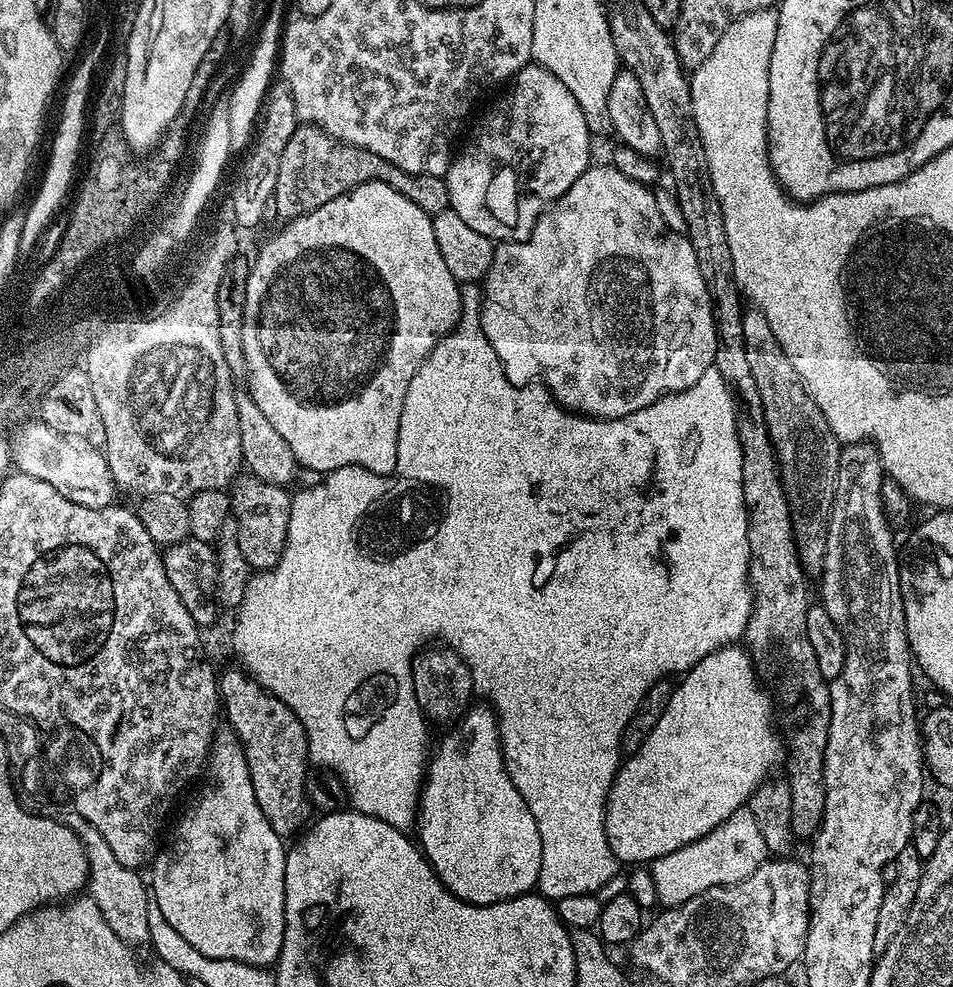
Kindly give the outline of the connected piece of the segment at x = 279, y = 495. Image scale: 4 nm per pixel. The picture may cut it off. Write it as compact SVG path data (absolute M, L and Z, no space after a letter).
M251 474L245 477L245 480L237 479L230 492L238 546L242 546L242 554L249 569L267 570L273 568L284 553L286 530L290 526L292 496L287 487L268 484Z

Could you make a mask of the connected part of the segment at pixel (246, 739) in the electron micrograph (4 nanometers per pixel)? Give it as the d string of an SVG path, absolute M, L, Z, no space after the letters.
M235 667L221 671L218 676L222 710L228 714L227 725L236 731L246 754L254 798L270 822L273 837L295 837L309 823L308 815L314 812L306 783L310 775L306 730L286 702L271 696L243 667Z

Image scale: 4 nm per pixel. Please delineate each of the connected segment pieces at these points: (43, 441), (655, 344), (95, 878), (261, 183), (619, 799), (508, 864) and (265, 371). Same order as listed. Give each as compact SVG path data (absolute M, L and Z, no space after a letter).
M33 418L29 424L21 423L19 427L11 433L11 463L17 469L30 478L42 478L42 482L50 482L70 502L78 502L78 506L90 506L91 508L109 508L117 499L118 487L116 479L110 474L107 455L103 451L91 448L89 444L81 444L78 440L72 440L69 436L58 434L58 430L50 430L44 421Z
M589 166L589 167L588 167L588 169L586 169L586 170L585 170L585 172L583 172L583 173L582 173L582 174L581 174L581 175L580 175L580 177L579 177L579 178L578 178L578 182L574 182L574 183L573 183L573 184L572 184L572 185L571 185L571 186L570 186L570 190L566 190L566 194L562 194L562 198L558 198L558 199L557 199L557 200L556 200L556 202L555 202L555 204L553 204L553 205L551 205L551 207L549 207L549 208L548 208L548 209L547 209L547 211L545 211L545 213L544 213L544 215L543 215L543 216L541 216L541 217L540 217L540 221L538 221L538 222L537 222L537 223L536 223L536 229L534 229L534 231L533 231L533 232L532 232L532 234L531 234L531 236L529 236L529 237L528 237L528 239L527 239L527 240L525 240L525 241L523 241L523 242L504 242L504 243L501 243L501 244L500 244L500 245L499 245L499 247L497 247L497 248L496 248L496 249L495 249L495 251L493 251L493 254L492 254L492 265L491 265L491 266L490 266L490 270L489 270L489 271L488 271L488 275L487 275L487 276L485 276L485 277L484 277L484 279L483 279L483 281L482 281L482 296L492 296L492 300L496 300L496 304L504 304L504 308L508 308L508 312L516 312L516 316L524 316L524 320L528 320L528 324L532 324L532 332L536 332L536 336L540 336L540 352L544 352L544 364L548 364L548 372L544 372L544 381L543 381L543 382L542 382L542 383L543 383L543 385L544 385L544 387L545 387L545 388L547 388L547 389L548 389L548 391L549 391L549 392L551 392L551 393L552 393L552 397L554 397L554 398L555 398L555 400L557 400L557 401L558 401L558 403L560 403L560 404L561 404L561 405L562 405L562 406L563 406L563 407L564 407L564 408L567 408L567 409L568 409L568 411L570 411L570 412L574 412L574 413L577 413L577 414L579 414L579 415L581 415L581 416L591 416L591 417L593 417L593 418L599 418L599 419L601 419L601 420L617 420L617 419L618 419L618 418L619 418L619 416L625 416L625 415L626 415L626 414L634 414L634 413L635 413L635 412L637 412L637 411L638 411L638 410L642 410L642 409L643 409L643 408L645 408L645 407L646 407L646 406L650 406L650 405L651 405L651 404L652 404L652 403L654 403L654 402L655 402L655 401L656 401L656 400L661 400L661 399L662 399L662 397L663 397L663 396L671 396L671 395L672 395L672 393L674 393L674 392L681 392L681 391L682 391L682 390L686 390L686 389L687 389L687 388L689 388L689 387L690 387L690 386L694 386L694 382L698 382L698 378L702 378L702 374L703 374L703 373L704 373L704 372L705 372L705 370L706 370L706 369L707 369L707 368L711 368L711 367L713 367L713 365L715 365L715 363L716 363L716 327L715 327L715 326L714 326L714 318L713 318L713 317L712 317L712 307L711 307L711 306L710 306L710 294L709 294L709 293L708 293L708 291L707 291L707 290L706 290L706 282L702 282L702 270L698 270L698 258L697 258L697 256L695 256L695 255L694 255L694 246L690 246L690 242L689 242L689 241L688 241L688 238L687 238L687 235L684 235L684 234L679 234L679 235L680 235L680 236L675 236L675 234L674 234L674 233L672 233L672 232L671 232L671 230L670 230L670 229L668 229L668 224L667 224L667 222L666 222L666 221L664 221L664 216L663 216L663 214L662 214L662 213L660 213L660 204L659 204L659 202L658 202L658 201L656 201L656 196L655 196L655 194L654 194L654 193L652 193L652 192L651 192L651 190L650 190L650 189L648 189L648 188L647 188L647 186L646 186L646 185L644 185L644 184L639 184L639 182L638 182L638 181L636 181L636 180L631 180L631 178L630 178L630 177L628 177L628 176L631 176L631 175L629 175L629 173L628 173L628 172L627 172L627 171L624 171L624 170L621 170L621 169L619 169L619 168L614 168L614 167L611 167L611 166L605 166L605 168L596 168L596 166Z
M77 819L74 827L76 834L84 843L86 856L88 858L88 883L86 885L87 895L102 910L106 922L114 934L123 944L137 946L147 945L151 941L150 918L148 917L149 900L146 898L146 886L140 874L122 866L118 858L114 856L114 850L110 850L106 839L88 821Z
M276 82L269 87L267 97L262 104L262 115L258 120L258 127L250 141L246 157L240 164L240 169L236 172L236 181L232 184L232 216L241 229L252 228L264 216L264 211L269 211L270 201L276 191L276 179L278 178L278 162L282 158L282 150L286 150L286 142L290 142L290 134L298 127L296 111L294 110L294 94L290 94L290 86L283 82Z
M729 646L706 654L706 658L702 658L693 668L689 668L679 677L679 680L680 685L677 683L673 687L670 702L666 702L666 710L662 710L662 718L658 718L654 730L650 730L650 734L644 739L640 749L631 753L621 763L620 771L616 774L616 780L608 792L608 802L604 806L604 825L608 835L608 845L611 846L617 861L623 863L625 860L628 864L645 863L644 865L647 865L649 862L662 858L690 842L698 842L706 834L710 834L710 830L717 828L734 810L745 807L753 792L769 777L768 771L780 760L782 736L774 723L774 700L769 693L767 696L763 692L765 689L752 667L752 657L743 647Z
M480 702L475 706L469 707L459 720L455 721L447 729L448 732L440 740L440 745L435 745L434 751L431 753L430 759L426 765L422 787L420 789L420 803L418 805L418 829L420 828L419 847L422 849L424 857L428 859L432 865L432 871L436 873L436 877L448 887L451 892L464 900L467 904L496 904L499 900L508 900L511 896L525 895L526 888L520 879L527 874L528 868L524 864L520 864L524 860L524 856L532 856L532 858L540 855L540 838L538 835L538 826L534 822L534 814L530 814L530 810L526 806L526 802L522 798L522 794L518 794L518 790L514 786L514 782L510 778L510 774L504 765L504 755L500 749L500 727L496 718L496 713L487 703Z
M371 180L318 206L312 212L305 212L294 220L287 221L281 232L276 232L260 248L248 277L244 280L244 317L240 320L240 352L248 367L248 388L253 403L266 414L266 419L282 434L297 465L301 469L327 474L357 464L370 470L373 477L391 476L396 470L398 454L398 426L402 418L402 406L406 402L406 390L410 390L410 378L422 366L422 362L433 352L442 336L448 335L460 320L461 285L450 274L450 269L438 250L434 238L432 216L424 212L410 198L398 194L382 180Z

